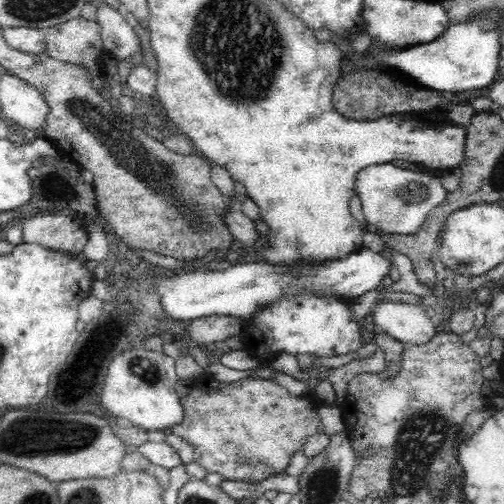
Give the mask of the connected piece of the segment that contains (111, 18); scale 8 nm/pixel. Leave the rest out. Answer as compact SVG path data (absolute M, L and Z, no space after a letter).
M97 2L97 18L99 22L103 50L120 61L128 56L136 58L140 55L140 40L130 24L106 2Z

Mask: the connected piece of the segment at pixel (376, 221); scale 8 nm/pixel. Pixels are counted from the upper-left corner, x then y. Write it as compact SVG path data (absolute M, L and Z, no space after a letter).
M391 164L366 167L357 174L355 191L362 203L362 212L371 228L396 235L416 235L428 214L442 204L449 193L437 176L427 171L413 172L394 168Z

